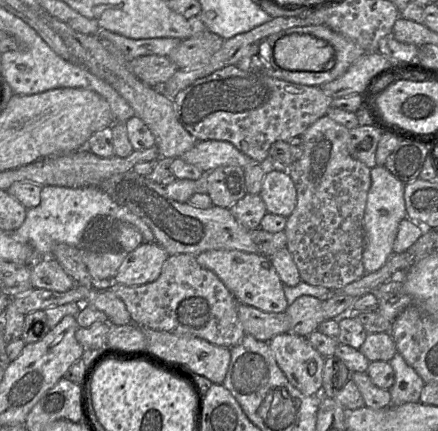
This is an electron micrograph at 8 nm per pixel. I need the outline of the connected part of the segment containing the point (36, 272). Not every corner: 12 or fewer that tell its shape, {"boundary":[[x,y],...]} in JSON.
{"boundary":[[53,257],[31,265],[33,288],[66,292],[76,285]]}

